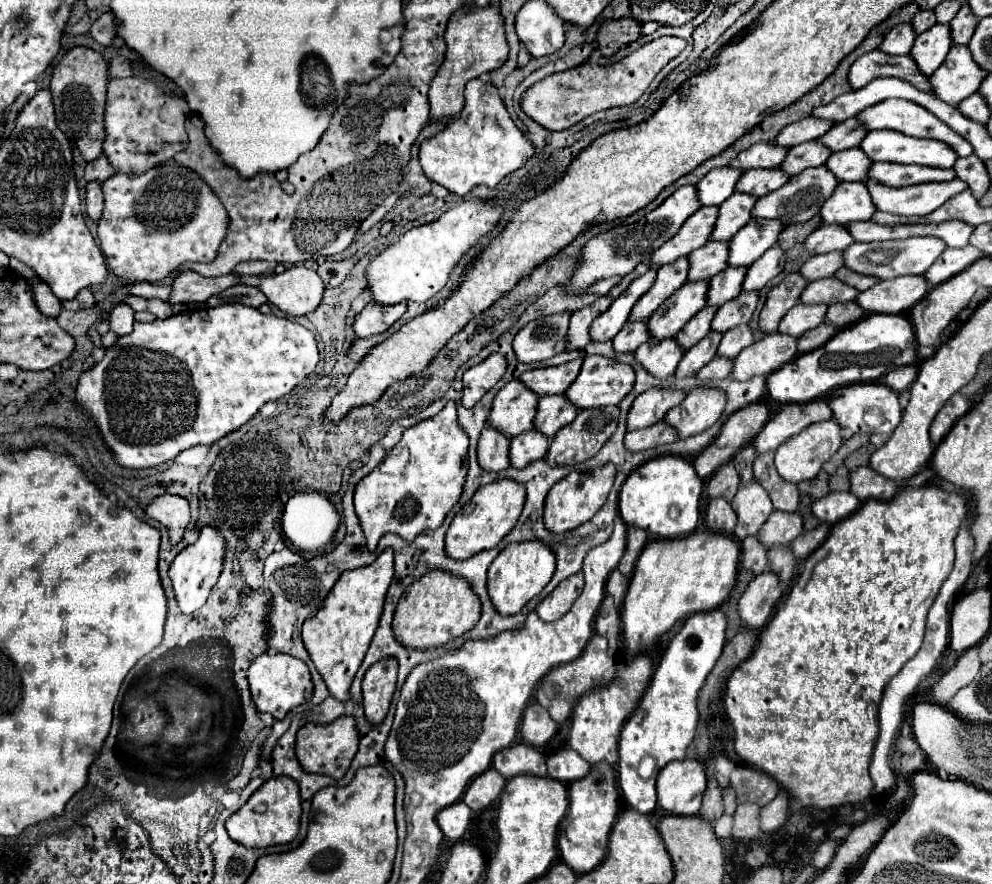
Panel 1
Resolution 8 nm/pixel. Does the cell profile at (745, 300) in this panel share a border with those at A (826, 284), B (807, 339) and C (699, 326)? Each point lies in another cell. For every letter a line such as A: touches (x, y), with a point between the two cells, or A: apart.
A: apart
B: apart
C: touches (713, 317)

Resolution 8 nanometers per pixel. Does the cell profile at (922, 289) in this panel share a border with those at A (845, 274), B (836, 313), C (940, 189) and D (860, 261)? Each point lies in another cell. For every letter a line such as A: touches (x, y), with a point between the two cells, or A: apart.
A: touches (870, 287)
B: touches (861, 306)
C: apart
D: touches (902, 275)

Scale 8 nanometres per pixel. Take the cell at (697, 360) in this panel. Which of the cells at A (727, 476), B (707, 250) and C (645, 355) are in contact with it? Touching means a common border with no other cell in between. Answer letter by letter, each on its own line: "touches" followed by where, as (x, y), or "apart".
A: apart
B: apart
C: touches (679, 362)

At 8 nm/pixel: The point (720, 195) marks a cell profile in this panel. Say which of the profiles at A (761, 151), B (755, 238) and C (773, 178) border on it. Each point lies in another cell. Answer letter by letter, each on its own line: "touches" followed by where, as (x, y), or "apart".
A: touches (737, 167)
B: apart
C: touches (738, 181)

